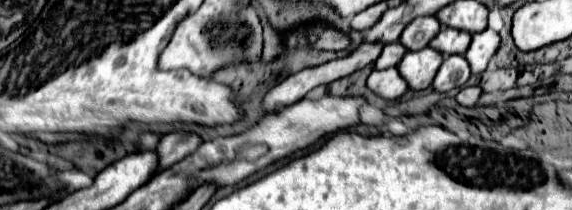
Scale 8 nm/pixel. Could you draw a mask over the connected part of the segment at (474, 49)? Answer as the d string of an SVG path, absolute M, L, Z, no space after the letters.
M485 29L485 31L473 35L473 41L471 41L471 45L469 45L467 53L465 53L465 59L469 61L473 75L479 75L479 73L485 71L491 55L499 47L499 41L501 39L493 29Z

